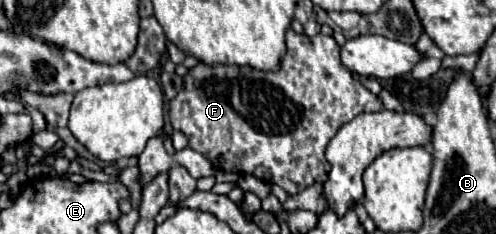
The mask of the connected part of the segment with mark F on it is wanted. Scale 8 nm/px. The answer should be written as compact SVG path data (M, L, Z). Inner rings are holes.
M289 28L285 46L287 50L275 72L251 66L197 64L183 76L183 88L179 94L169 100L169 120L175 130L181 130L189 138L189 148L203 154L217 170L253 174L263 182L279 184L289 194L299 194L327 172L323 154L337 130L357 114L381 110L381 104L375 94L339 64L339 44L333 36L317 34L309 38Z

